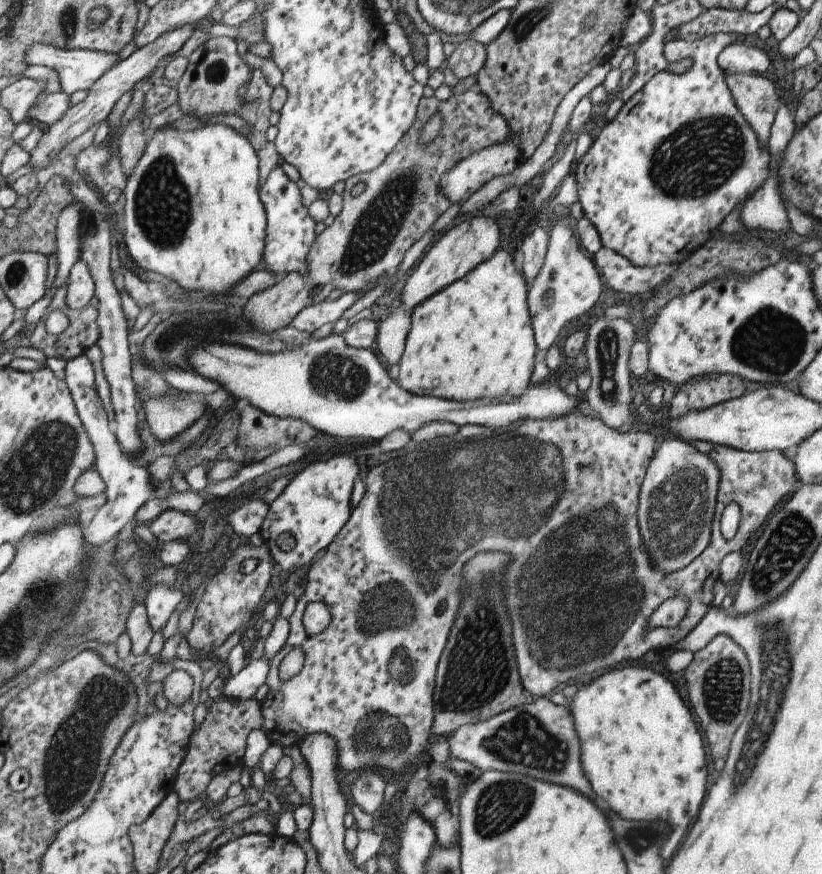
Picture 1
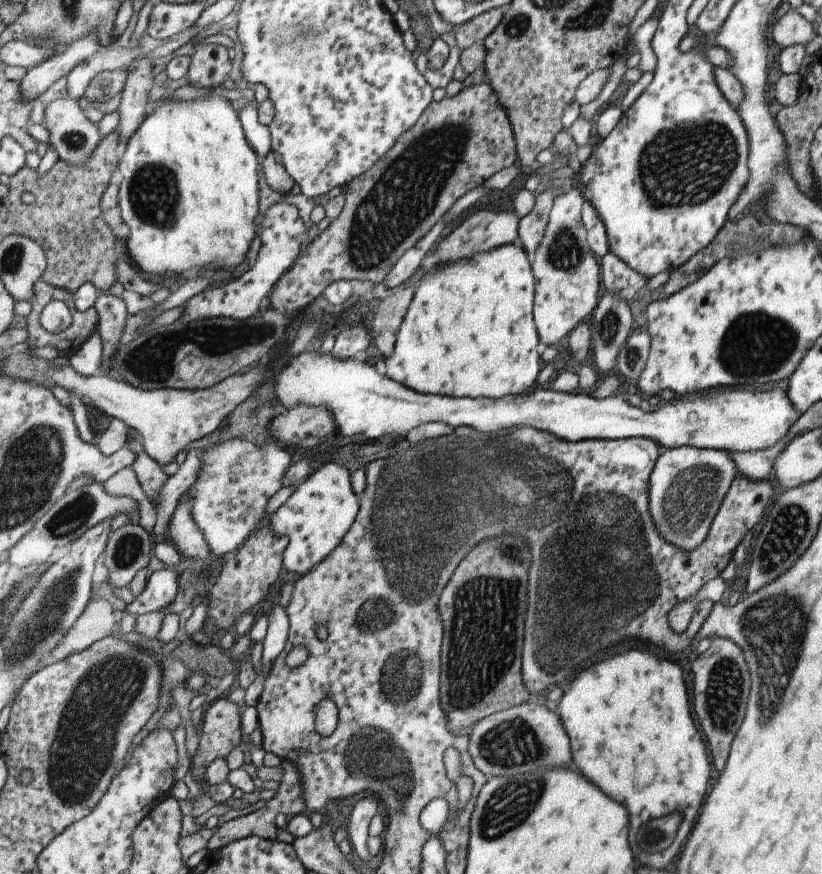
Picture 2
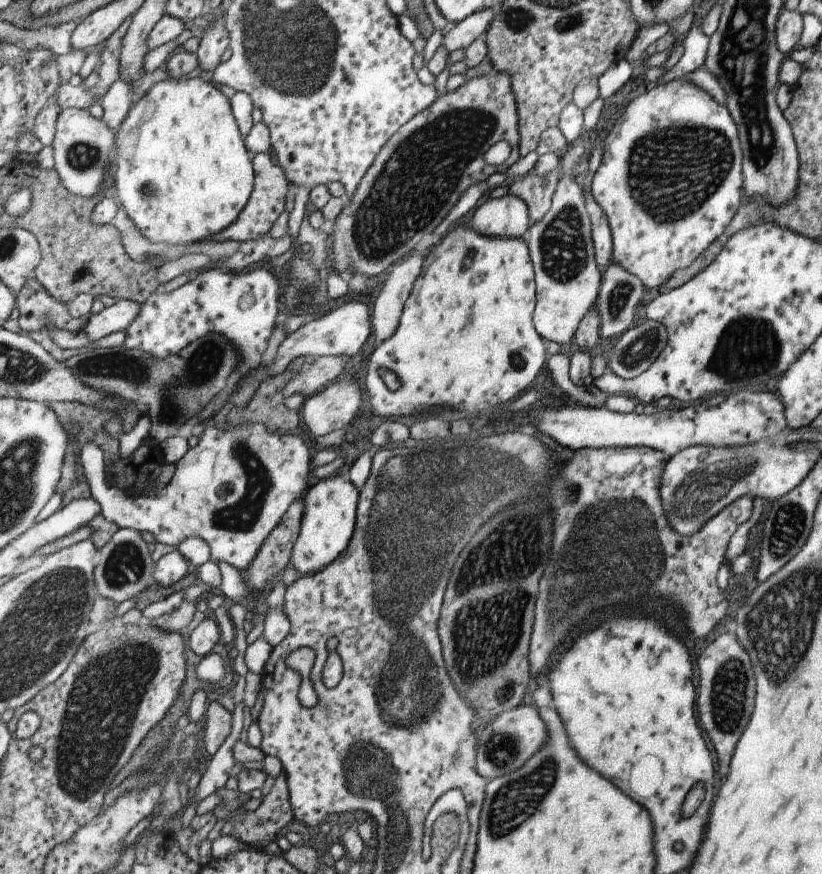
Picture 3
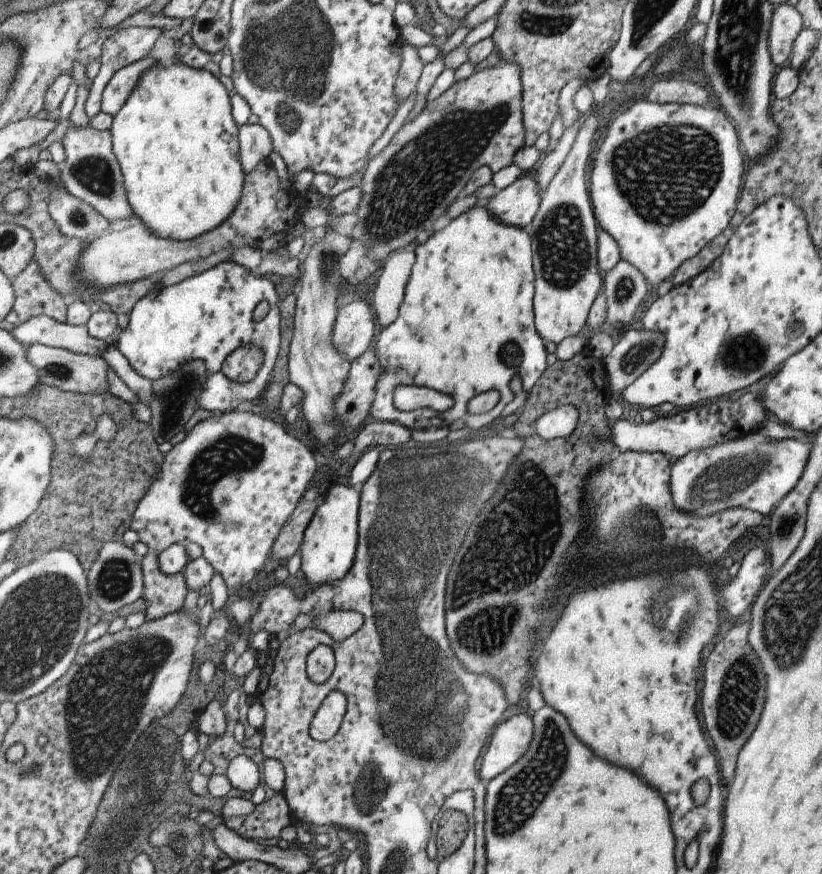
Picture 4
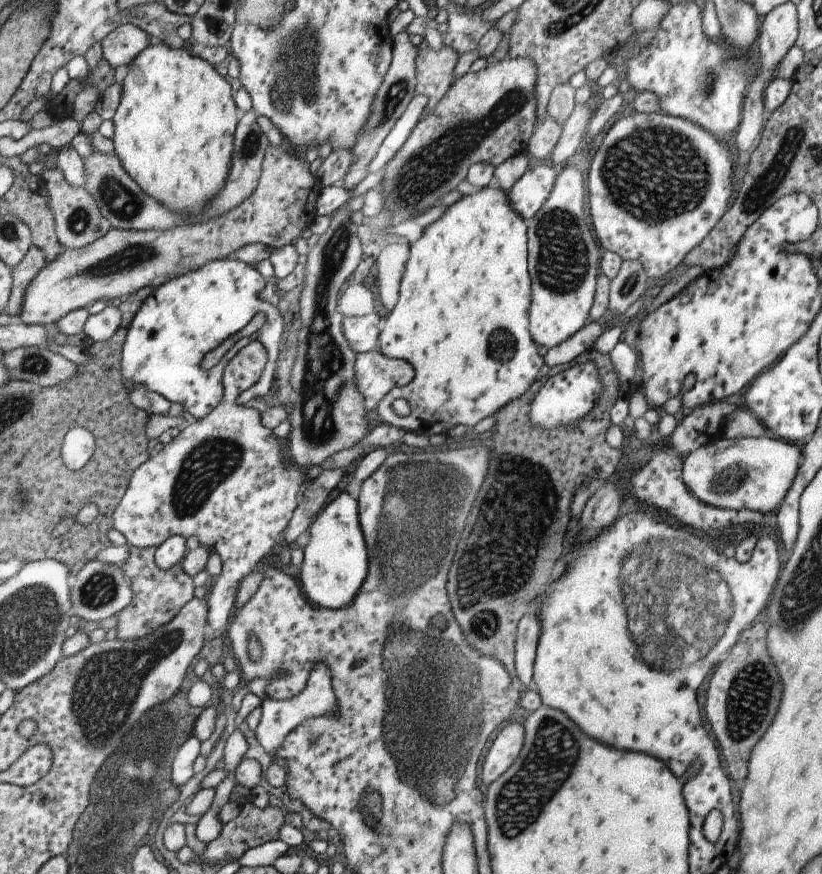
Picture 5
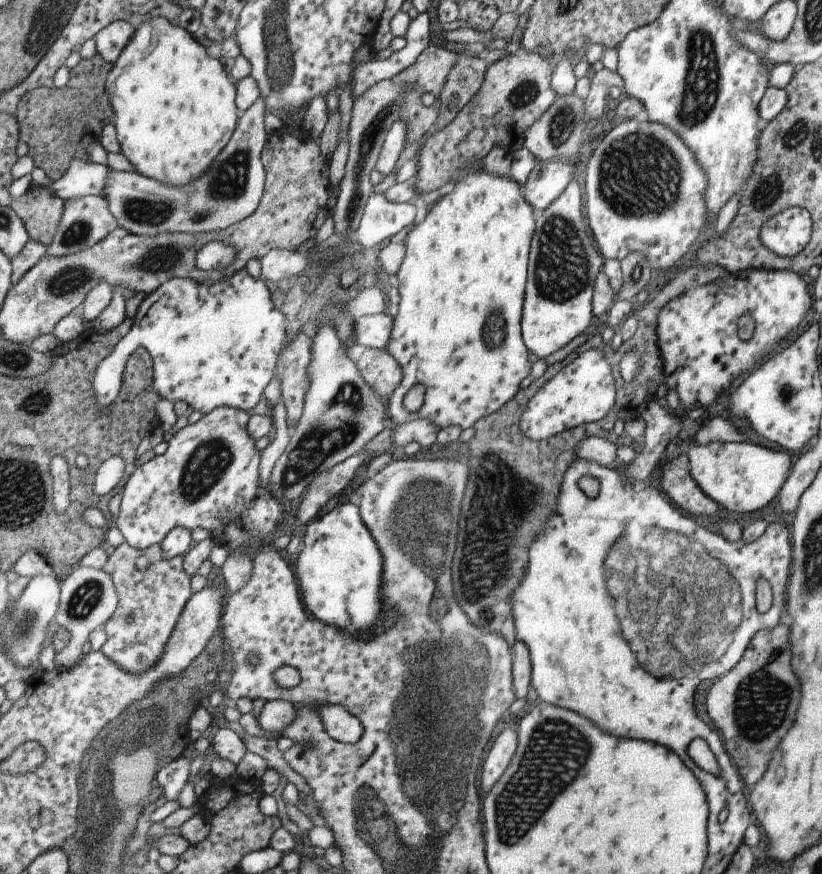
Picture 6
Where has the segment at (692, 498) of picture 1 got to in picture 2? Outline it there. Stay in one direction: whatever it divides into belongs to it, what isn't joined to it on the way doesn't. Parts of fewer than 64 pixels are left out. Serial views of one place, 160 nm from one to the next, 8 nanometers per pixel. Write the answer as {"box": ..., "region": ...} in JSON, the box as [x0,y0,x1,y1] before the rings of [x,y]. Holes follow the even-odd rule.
{"box":[648,445,739,552],"region":[[[687,445],[666,449],[657,457],[648,476],[648,513],[657,534],[665,542],[682,551],[691,552],[694,548],[697,548],[703,542],[731,481],[737,476],[739,476],[739,473],[735,470],[733,462],[725,451],[700,449]]]}

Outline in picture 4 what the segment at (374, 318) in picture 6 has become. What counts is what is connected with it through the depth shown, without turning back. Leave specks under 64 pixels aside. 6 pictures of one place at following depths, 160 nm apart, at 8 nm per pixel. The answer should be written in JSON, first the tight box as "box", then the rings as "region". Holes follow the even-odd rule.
{"box":[329,299,375,361],"region":[[[355,299],[336,310],[335,320],[333,321],[332,333],[329,335],[329,342],[343,355],[348,361],[352,361],[367,348],[373,347],[373,332],[375,332],[375,322],[371,307],[363,299]]]}

